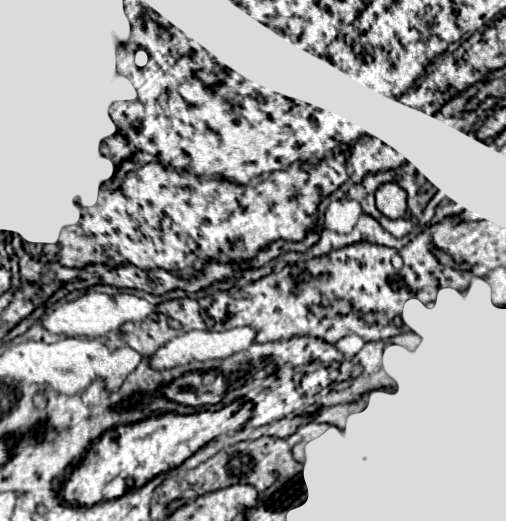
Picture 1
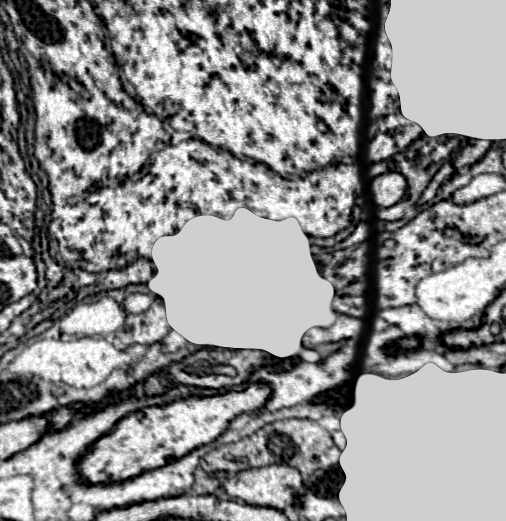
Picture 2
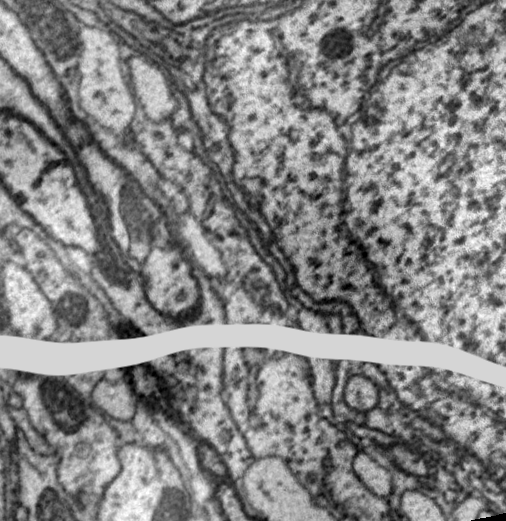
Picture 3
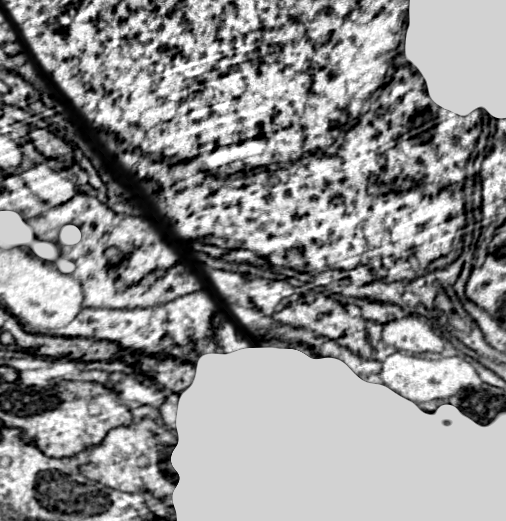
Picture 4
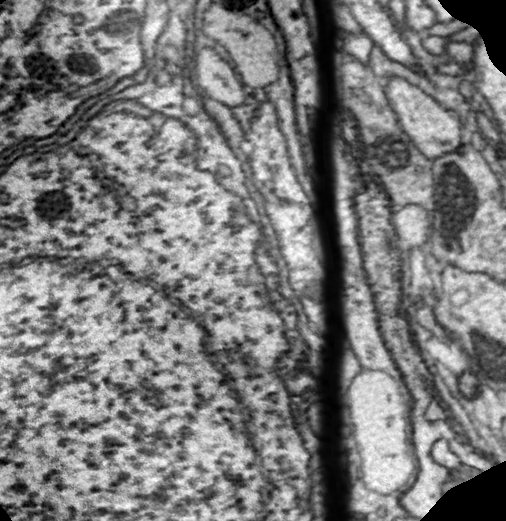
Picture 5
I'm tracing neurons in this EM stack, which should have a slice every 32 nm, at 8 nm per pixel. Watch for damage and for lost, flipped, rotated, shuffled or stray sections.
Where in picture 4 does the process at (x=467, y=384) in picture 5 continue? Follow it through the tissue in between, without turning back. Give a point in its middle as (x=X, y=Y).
(x=5, y=374)

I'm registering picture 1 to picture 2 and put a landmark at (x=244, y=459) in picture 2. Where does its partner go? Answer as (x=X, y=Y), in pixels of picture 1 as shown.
(x=201, y=486)

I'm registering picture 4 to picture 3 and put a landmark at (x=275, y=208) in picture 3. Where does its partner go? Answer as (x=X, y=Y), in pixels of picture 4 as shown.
(x=266, y=238)

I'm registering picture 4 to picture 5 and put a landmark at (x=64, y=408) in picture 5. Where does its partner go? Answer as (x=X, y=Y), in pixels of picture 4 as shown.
(x=241, y=19)

